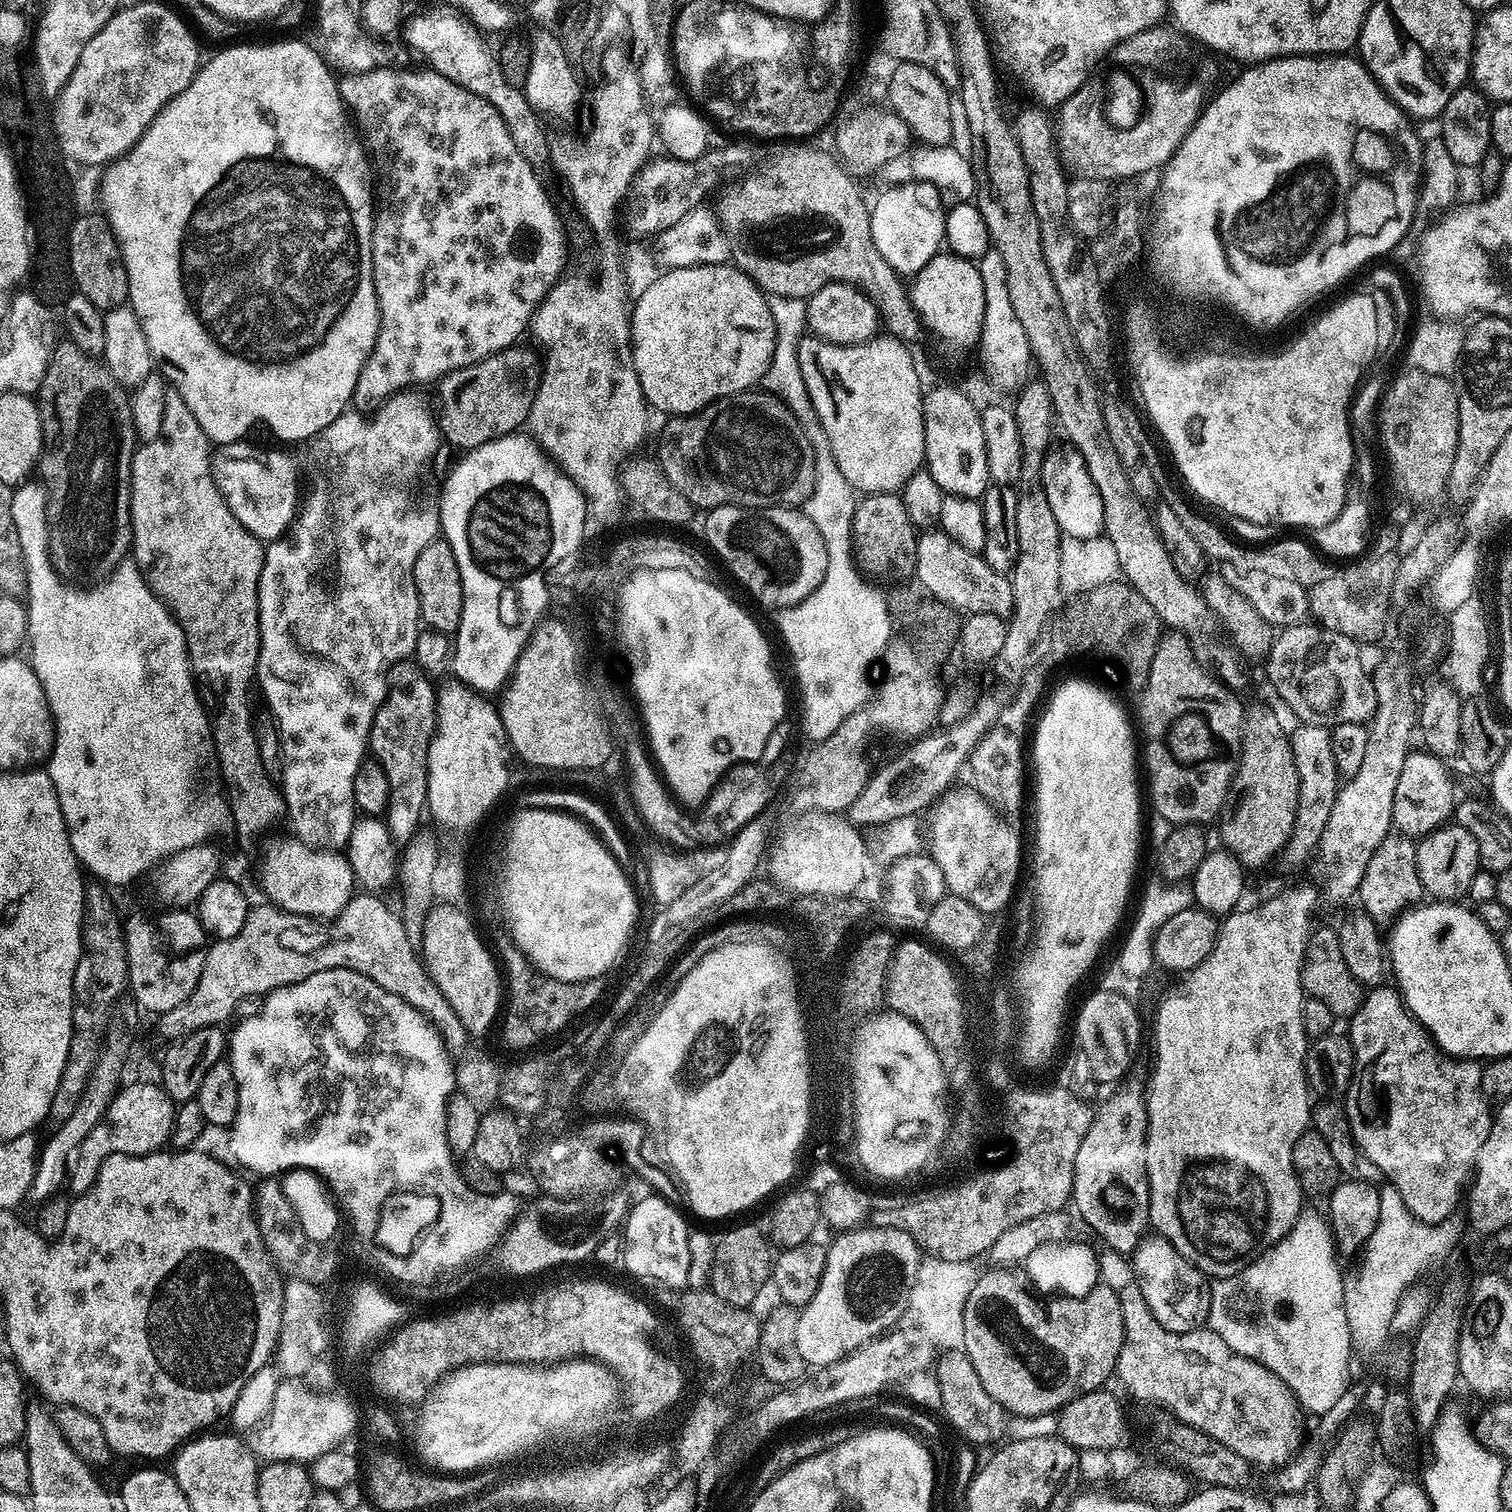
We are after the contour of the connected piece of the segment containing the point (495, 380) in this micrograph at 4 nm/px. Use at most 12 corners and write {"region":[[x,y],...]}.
{"region":[[504,348],[438,380],[459,450],[525,423],[538,362]]}

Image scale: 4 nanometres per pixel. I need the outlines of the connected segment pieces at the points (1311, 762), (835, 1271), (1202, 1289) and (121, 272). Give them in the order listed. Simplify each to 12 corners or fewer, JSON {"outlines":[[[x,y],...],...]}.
{"outlines":[[[1301,723],[1289,735],[1298,810],[1283,857],[1319,847],[1339,792],[1331,729]],[[906,1230],[827,1245],[799,1309],[808,1360],[841,1363],[889,1333],[918,1278]],[[1159,1234],[1130,1263],[1171,1332],[1207,1325],[1209,1277]],[[107,216],[68,231],[71,283],[103,313],[128,304],[128,271]]]}

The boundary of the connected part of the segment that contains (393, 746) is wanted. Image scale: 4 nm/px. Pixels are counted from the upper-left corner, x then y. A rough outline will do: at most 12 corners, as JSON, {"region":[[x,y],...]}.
{"region":[[388,672],[367,747],[390,782],[386,823],[411,841],[428,806],[433,681]]}

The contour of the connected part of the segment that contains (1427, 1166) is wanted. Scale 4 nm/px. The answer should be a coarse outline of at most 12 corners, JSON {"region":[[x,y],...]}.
{"region":[[1392,986],[1346,1029],[1359,1155],[1421,1224],[1492,1129],[1481,1065]]}

